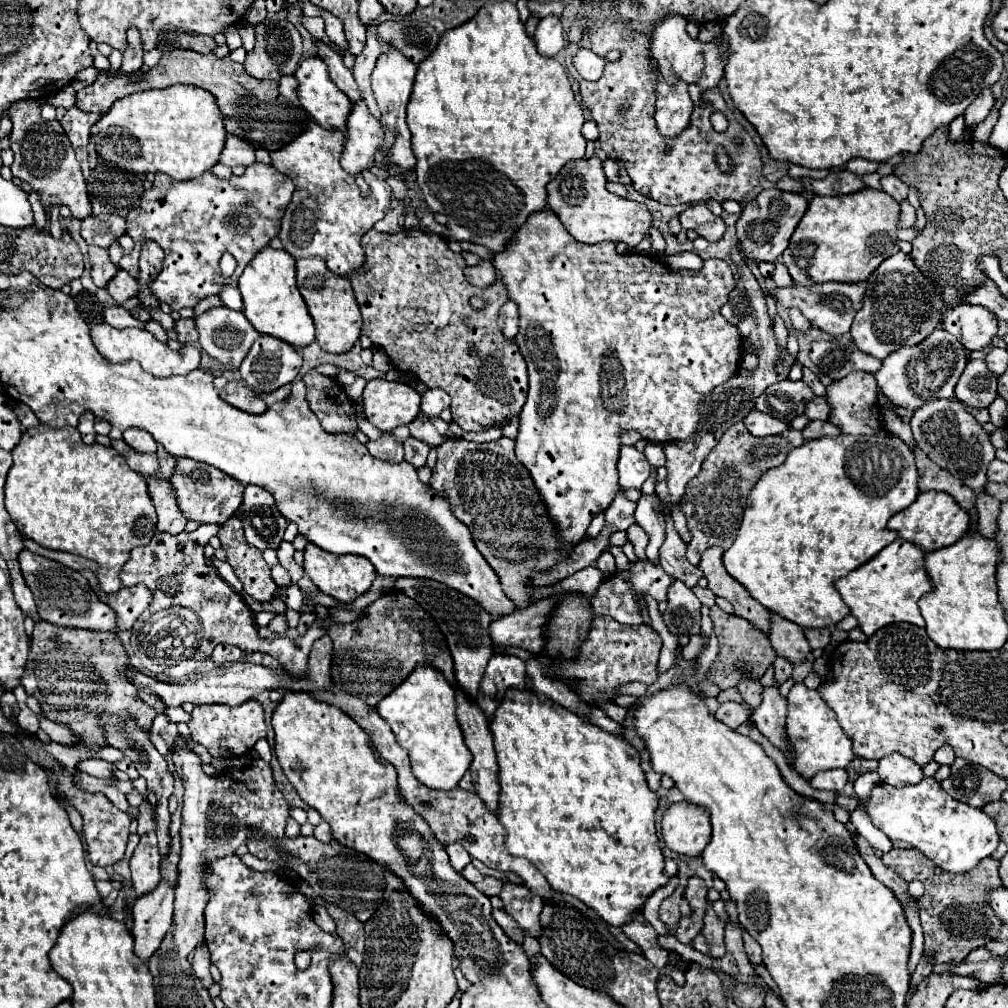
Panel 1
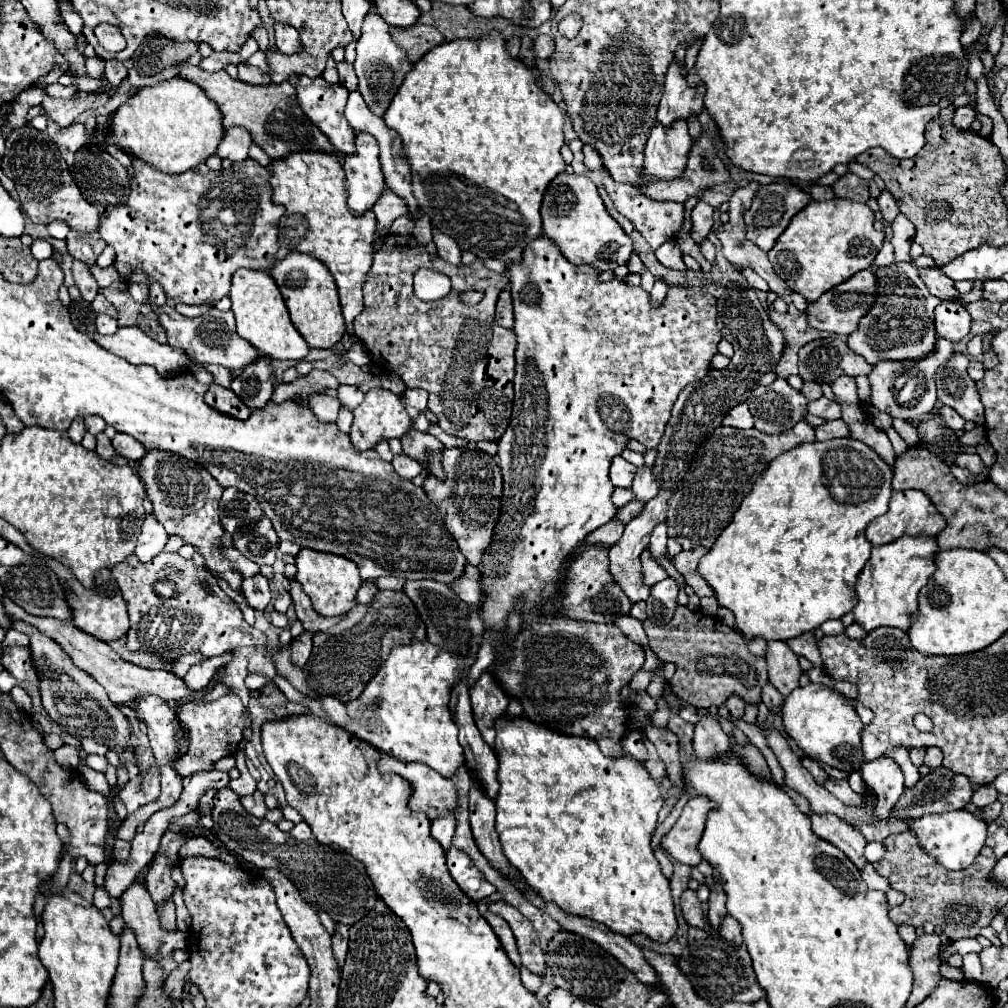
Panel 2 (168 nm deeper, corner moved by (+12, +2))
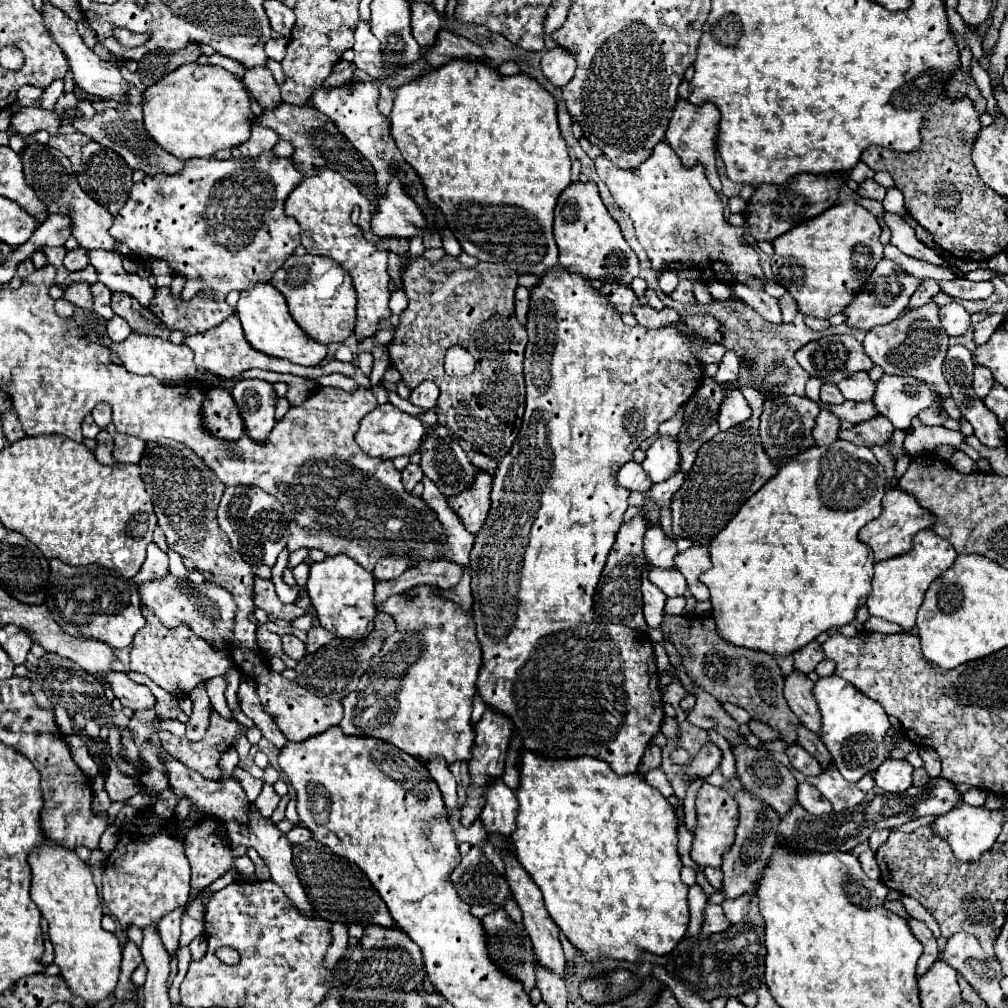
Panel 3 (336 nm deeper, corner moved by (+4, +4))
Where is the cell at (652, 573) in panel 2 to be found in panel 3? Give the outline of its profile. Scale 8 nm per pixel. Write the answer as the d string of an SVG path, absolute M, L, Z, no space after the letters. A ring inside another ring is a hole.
M654 525L646 531L644 555L652 567L674 569L674 557L678 555L678 549L676 543L664 535L662 527Z

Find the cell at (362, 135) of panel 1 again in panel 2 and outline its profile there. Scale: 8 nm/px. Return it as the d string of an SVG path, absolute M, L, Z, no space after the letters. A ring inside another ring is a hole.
M366 133L356 135L356 155L348 155L344 161L346 187L348 187L348 207L358 215L372 211L380 195L388 189L380 159L378 143Z

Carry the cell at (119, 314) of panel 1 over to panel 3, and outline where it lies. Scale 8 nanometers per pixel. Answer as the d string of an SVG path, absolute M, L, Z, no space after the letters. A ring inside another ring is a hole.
M112 317L106 325L108 329L108 337L118 343L118 341L124 341L128 335L130 335L130 325L122 319L122 317Z

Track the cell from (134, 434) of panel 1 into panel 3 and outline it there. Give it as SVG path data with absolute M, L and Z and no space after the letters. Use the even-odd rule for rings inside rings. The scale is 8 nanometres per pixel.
M116 435L114 437L114 459L118 463L138 463L146 449L146 441L132 435Z

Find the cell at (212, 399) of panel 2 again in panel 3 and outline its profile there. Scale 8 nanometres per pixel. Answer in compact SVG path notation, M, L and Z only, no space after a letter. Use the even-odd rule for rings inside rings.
M222 387L208 391L202 405L202 415L206 415L206 427L222 439L240 439L246 433L234 397Z

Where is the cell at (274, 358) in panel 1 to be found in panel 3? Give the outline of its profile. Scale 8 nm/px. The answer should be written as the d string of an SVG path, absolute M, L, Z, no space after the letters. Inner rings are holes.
M244 379L232 389L232 397L240 407L246 433L254 441L264 441L274 427L274 409L278 401L272 383L262 379Z

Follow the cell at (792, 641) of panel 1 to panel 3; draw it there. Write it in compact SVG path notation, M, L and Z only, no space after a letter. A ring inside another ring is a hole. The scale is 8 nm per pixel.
M792 671L790 675L784 677L784 697L788 701L788 707L796 713L796 717L814 733L818 733L820 719L818 719L818 709L812 697L812 681L800 673Z

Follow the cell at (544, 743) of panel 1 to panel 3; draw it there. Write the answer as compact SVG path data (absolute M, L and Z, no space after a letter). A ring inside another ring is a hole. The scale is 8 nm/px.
M524 749L522 751L522 763L520 763L520 785L514 789L516 799L518 799L518 819L516 819L516 829L510 835L510 841L514 845L514 853L518 855L518 861L522 867L536 879L542 895L544 895L544 905L554 919L554 923L562 929L562 933L568 937L568 941L578 947L586 961L596 963L602 957L612 957L612 959L626 959L626 961L640 961L642 951L650 951L656 955L666 955L670 953L678 941L686 935L688 929L688 885L682 883L680 879L680 869L682 861L676 853L678 837L676 837L676 813L668 799L650 783L646 783L644 777L638 773L630 775L614 775L612 767L602 761L594 759L588 755L574 757L574 759L548 759L544 755L538 755L534 751Z

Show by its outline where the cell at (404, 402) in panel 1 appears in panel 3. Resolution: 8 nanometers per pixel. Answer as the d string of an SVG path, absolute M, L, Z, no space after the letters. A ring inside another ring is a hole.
M384 403L384 405L378 405L374 411L370 411L360 421L360 429L356 433L356 443L370 457L394 459L398 455L412 455L412 453L416 453L424 433L426 433L426 429L424 429L424 425L420 423L418 417L412 417L412 415L396 409L392 403Z

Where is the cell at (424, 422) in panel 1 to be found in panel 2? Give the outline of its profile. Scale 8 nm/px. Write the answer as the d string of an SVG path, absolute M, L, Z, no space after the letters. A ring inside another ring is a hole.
M412 427L402 437L402 447L404 447L404 453L408 457L418 461L428 471L428 475L436 475L436 477L440 477L440 481L446 479L446 473L444 473L442 463L440 463L444 445L434 435L422 433L422 431Z

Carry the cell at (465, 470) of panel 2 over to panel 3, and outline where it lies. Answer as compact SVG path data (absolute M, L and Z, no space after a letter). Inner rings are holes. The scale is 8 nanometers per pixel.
M476 469L476 477L470 483L470 487L466 487L460 495L446 499L450 509L458 515L466 531L470 531L472 535L478 535L484 521L488 519L492 481L494 481L492 473Z

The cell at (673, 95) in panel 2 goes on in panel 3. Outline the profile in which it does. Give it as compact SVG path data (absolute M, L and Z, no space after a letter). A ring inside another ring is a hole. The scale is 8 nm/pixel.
M678 97L668 131L666 131L666 141L672 145L672 149L678 153L678 157L682 159L684 165L694 165L694 163L702 163L706 167L706 177L712 185L712 189L716 193L720 193L722 185L720 179L716 175L716 167L714 167L714 153L716 153L716 133L718 133L718 119L720 119L720 111L716 109L714 103L702 103L702 105L692 105L688 99Z

